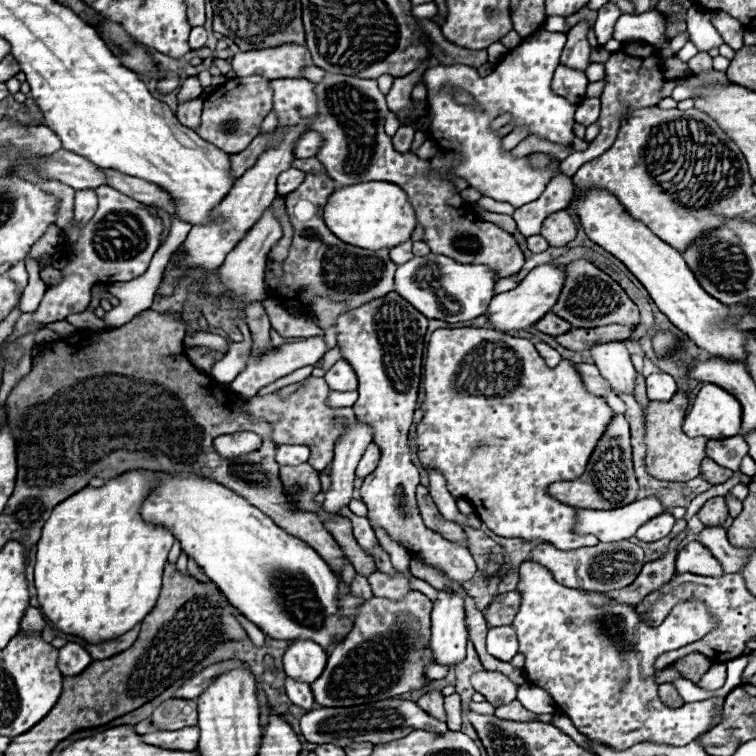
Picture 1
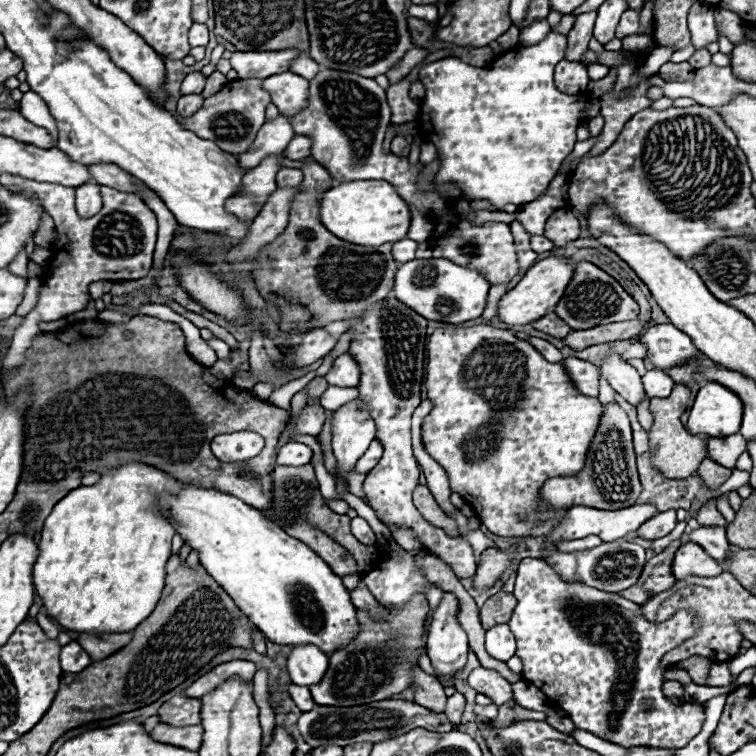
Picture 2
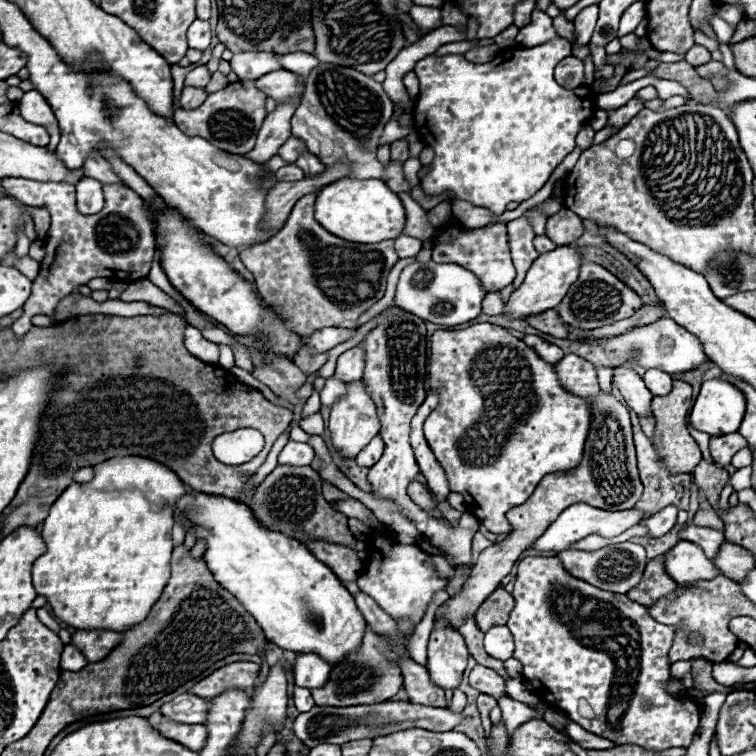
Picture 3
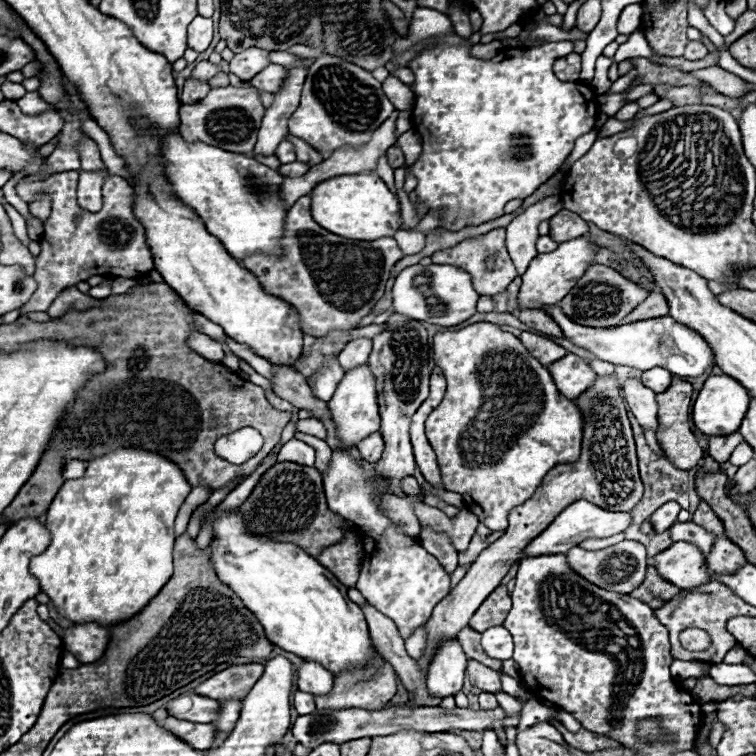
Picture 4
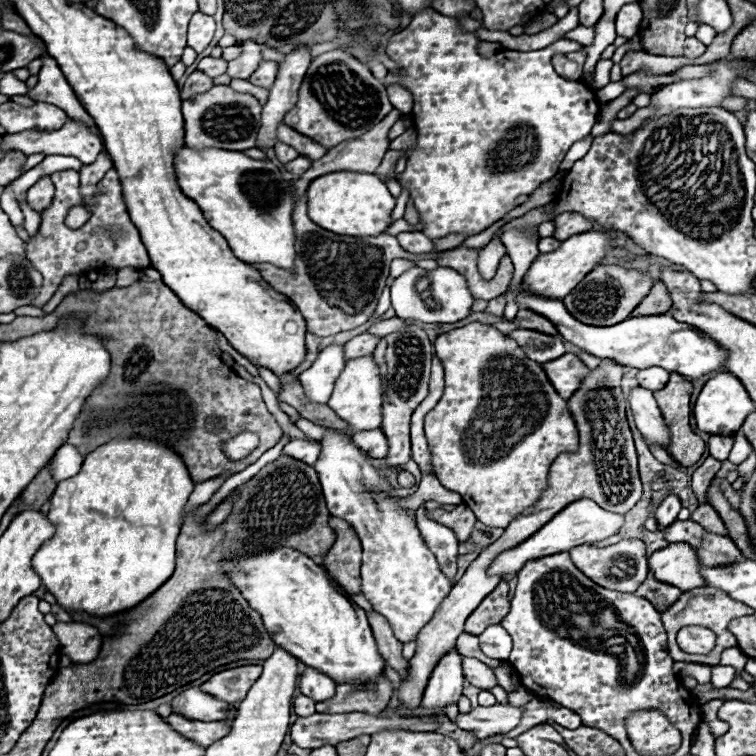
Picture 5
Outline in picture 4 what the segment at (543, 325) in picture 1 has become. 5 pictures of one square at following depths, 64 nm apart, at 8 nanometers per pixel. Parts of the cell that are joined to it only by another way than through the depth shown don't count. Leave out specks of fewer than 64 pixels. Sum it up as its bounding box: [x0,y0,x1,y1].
[518,310,564,336]

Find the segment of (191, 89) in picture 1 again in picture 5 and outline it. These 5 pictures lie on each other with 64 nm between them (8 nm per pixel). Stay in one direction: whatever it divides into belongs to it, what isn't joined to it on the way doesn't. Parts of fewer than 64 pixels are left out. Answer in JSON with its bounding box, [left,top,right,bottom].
[198,56,228,78]

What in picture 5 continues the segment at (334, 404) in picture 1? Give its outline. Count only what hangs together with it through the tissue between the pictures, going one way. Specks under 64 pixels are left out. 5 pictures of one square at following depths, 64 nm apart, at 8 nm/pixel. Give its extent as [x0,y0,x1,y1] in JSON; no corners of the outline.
[300,344,344,404]

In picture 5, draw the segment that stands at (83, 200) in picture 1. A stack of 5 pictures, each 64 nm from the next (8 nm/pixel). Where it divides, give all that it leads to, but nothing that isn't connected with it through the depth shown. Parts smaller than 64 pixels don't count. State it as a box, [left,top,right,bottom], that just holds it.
[80,152,114,198]

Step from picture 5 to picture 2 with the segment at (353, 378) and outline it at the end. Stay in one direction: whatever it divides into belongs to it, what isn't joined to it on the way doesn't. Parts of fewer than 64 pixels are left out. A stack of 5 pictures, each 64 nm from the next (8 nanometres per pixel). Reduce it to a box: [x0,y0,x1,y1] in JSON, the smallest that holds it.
[330,398,376,480]

